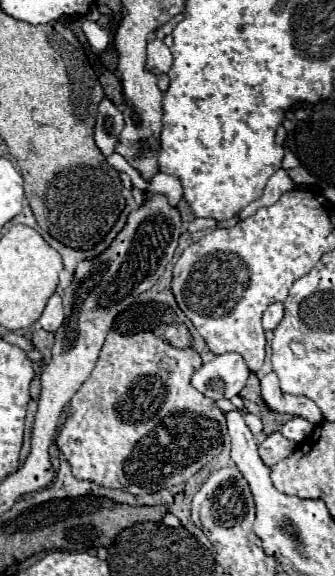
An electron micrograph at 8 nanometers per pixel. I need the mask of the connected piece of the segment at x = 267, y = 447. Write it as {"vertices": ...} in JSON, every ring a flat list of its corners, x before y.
{"vertices":[[272,433,272,435,268,435,266,439,260,441,258,449,260,449,260,457,262,457,264,465,272,467,278,461,286,459,296,449,296,443,288,441,282,433]]}

